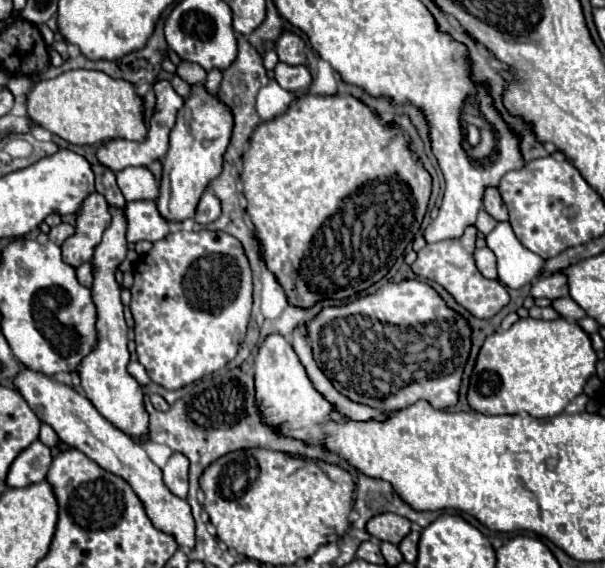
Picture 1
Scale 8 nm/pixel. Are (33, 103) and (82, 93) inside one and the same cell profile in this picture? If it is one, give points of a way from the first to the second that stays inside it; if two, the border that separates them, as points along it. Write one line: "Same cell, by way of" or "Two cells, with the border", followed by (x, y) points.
Same cell, by way of (61, 103)

